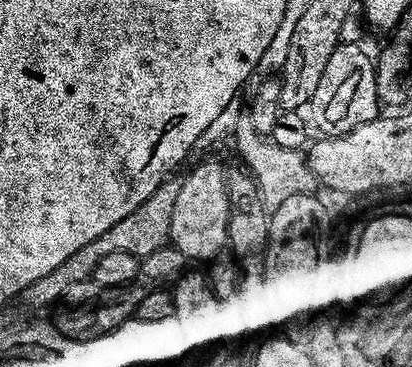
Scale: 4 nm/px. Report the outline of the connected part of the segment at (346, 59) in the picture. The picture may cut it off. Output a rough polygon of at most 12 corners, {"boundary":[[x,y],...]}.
{"boundary":[[340,43],[308,106],[322,135],[380,115],[375,62]]}

